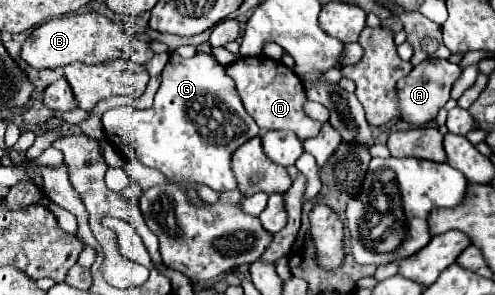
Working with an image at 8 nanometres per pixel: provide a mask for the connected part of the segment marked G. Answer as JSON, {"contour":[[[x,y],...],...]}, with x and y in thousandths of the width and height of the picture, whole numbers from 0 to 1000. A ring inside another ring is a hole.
{"contour":[[[408,173],[384,200],[343,180],[307,363],[295,376],[234,363],[210,383],[206,417],[230,498],[246,505],[251,492],[267,492],[275,546],[327,580],[376,647],[376,668],[392,695],[412,688],[396,647],[400,627],[420,627],[436,647],[469,647],[481,634],[465,553],[469,519],[525,451],[517,410],[493,376],[481,308],[457,254],[457,227]]]}

